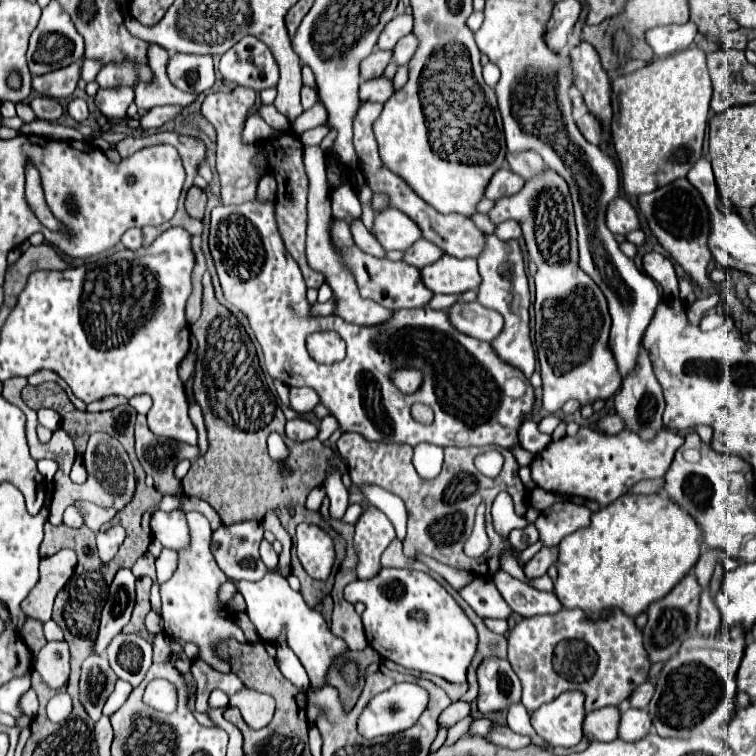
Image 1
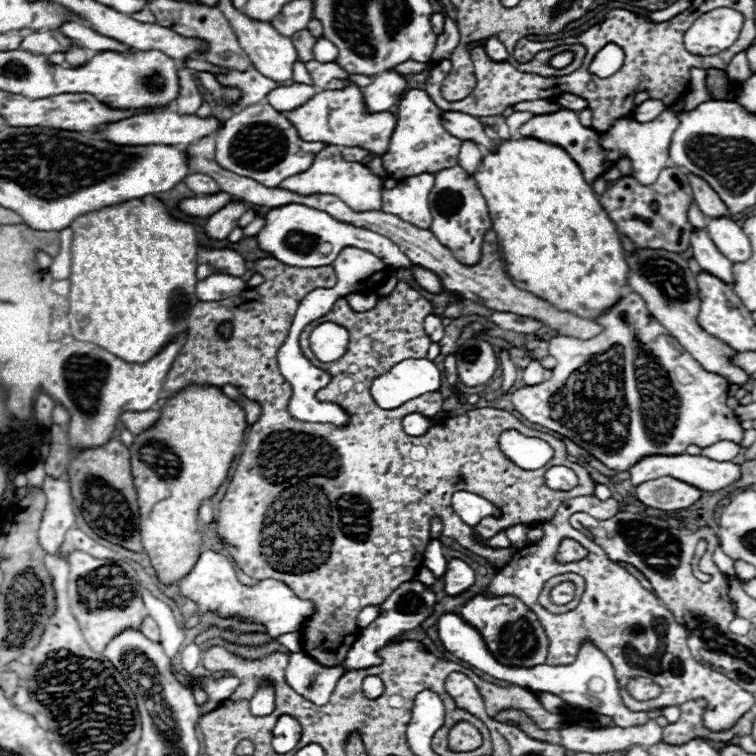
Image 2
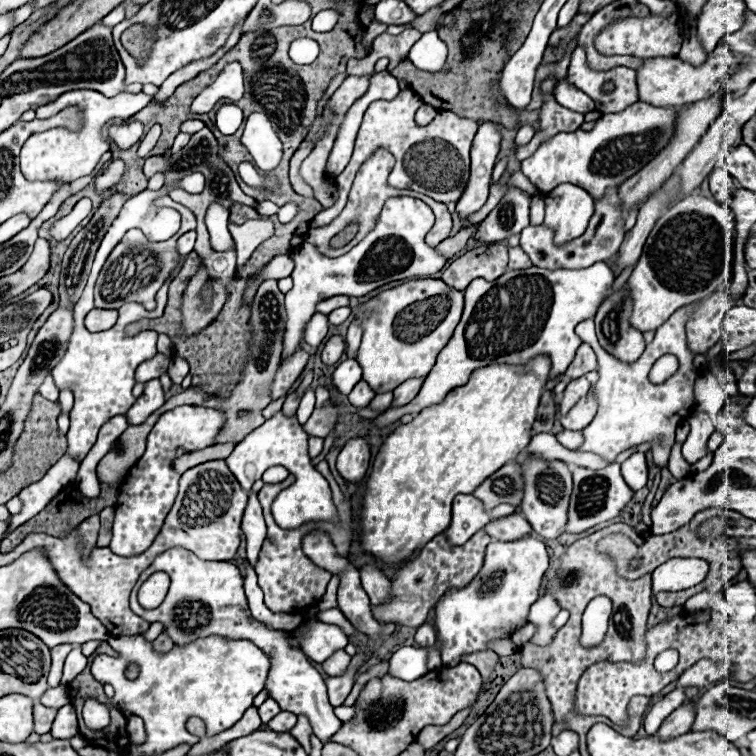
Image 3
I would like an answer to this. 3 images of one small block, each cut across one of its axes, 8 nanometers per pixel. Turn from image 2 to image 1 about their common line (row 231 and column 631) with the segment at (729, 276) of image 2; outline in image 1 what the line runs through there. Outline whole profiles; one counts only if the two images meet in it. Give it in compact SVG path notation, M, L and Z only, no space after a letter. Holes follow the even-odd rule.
M644 682L644 684L640 684L640 686L630 694L630 704L632 704L634 708L646 708L652 696L654 696L654 684L652 684L652 682Z

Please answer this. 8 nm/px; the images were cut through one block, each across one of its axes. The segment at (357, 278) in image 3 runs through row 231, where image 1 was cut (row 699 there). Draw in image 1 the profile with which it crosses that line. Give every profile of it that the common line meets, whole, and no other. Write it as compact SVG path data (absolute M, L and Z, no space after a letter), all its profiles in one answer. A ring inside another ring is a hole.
M410 682L394 684L392 688L388 688L388 692L382 692L370 700L370 704L364 708L362 716L358 718L358 732L364 738L376 738L376 736L404 732L404 730L412 728L414 722L418 722L418 718L426 710L426 704L428 704L428 692L422 686L410 684Z

